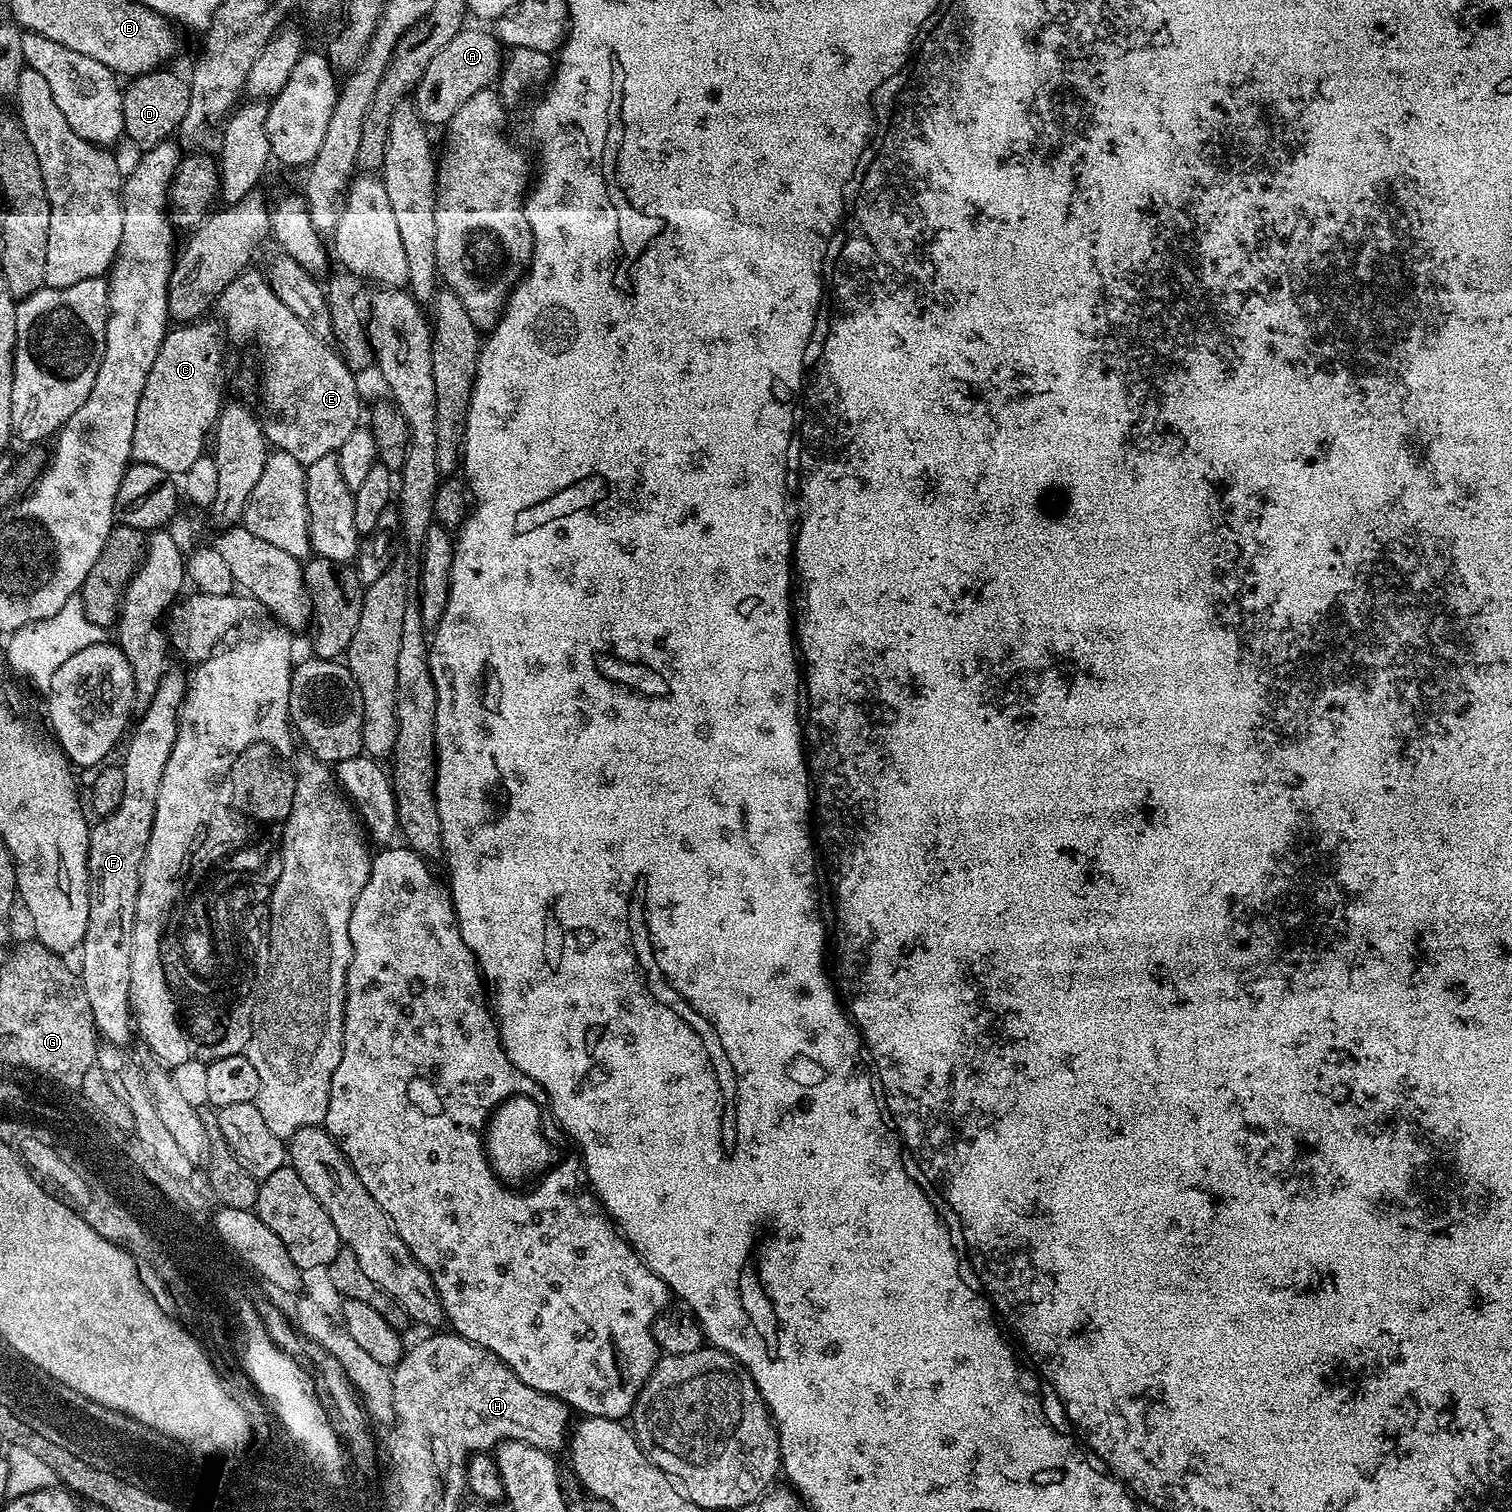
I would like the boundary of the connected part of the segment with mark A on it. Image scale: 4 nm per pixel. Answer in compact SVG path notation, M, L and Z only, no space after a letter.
M465 26L430 60L419 80L412 102L427 125L447 125L463 102L491 87L503 68L504 48L491 31Z

